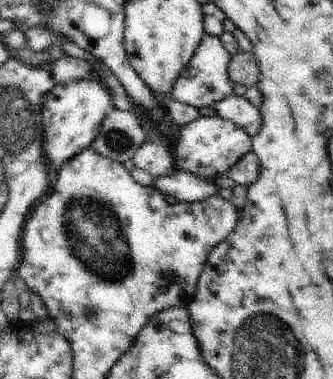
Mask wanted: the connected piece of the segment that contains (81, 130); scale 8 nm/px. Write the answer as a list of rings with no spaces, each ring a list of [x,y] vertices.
[[[80,80],[66,84],[65,86],[55,85],[46,96],[44,105],[41,107],[41,126],[43,127],[43,152],[47,158],[47,172],[50,174],[49,190],[54,181],[57,171],[70,159],[80,152],[91,147],[93,139],[98,135],[100,126],[108,111],[113,107],[113,95],[110,89],[98,80]]]

